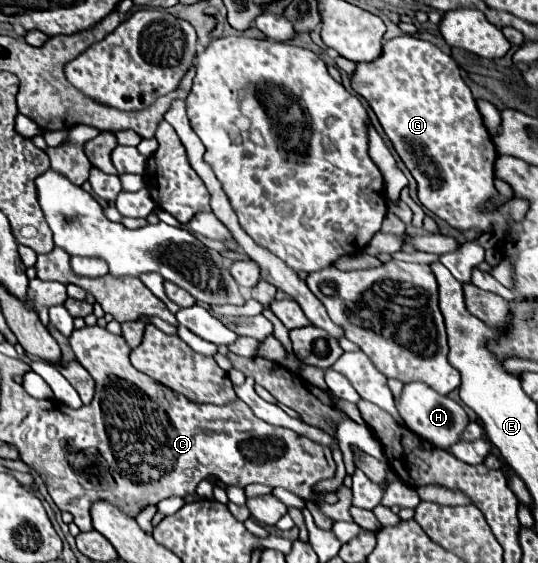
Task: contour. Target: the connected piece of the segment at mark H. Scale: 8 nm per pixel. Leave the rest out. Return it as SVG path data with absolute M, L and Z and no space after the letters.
M423 382L405 384L405 388L401 392L401 398L399 398L399 404L397 404L397 410L399 410L401 418L405 420L405 424L415 434L419 434L421 438L425 438L427 442L431 442L439 448L449 448L455 442L459 442L459 436L463 434L465 426L469 424L469 418L467 418L465 410L455 400L431 390Z

